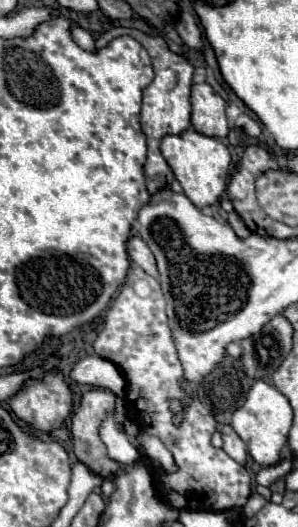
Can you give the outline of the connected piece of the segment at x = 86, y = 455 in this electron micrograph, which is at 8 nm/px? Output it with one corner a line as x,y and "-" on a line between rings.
90,389
82,395
82,403
80,407
74,411
72,415
72,437
74,437
74,453
78,457
78,461
82,461
84,465
88,465
96,475
100,477
110,477
120,469
120,463
110,459
106,453
106,445
102,443
98,429
102,425
102,421
114,411
114,403
116,403
116,395
106,391
106,389

